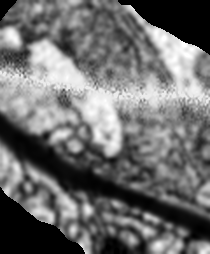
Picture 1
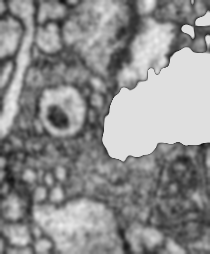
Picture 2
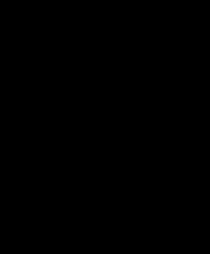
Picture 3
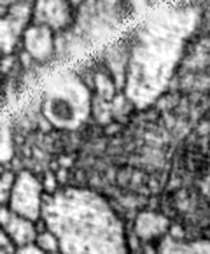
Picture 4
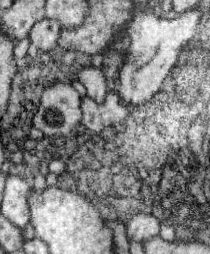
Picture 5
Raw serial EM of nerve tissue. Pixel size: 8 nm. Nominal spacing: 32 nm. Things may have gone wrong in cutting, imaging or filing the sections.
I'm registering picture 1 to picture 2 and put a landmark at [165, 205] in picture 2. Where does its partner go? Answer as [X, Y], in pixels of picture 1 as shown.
[201, 147]

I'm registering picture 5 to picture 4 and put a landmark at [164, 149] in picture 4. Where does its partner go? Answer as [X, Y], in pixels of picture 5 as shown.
[155, 155]

